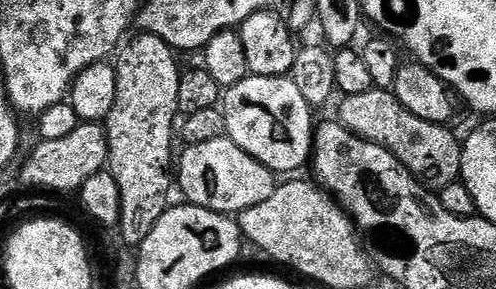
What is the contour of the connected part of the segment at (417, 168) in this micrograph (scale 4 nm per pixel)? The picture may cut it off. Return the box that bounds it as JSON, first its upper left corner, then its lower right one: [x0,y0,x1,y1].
[336,88,463,191]

